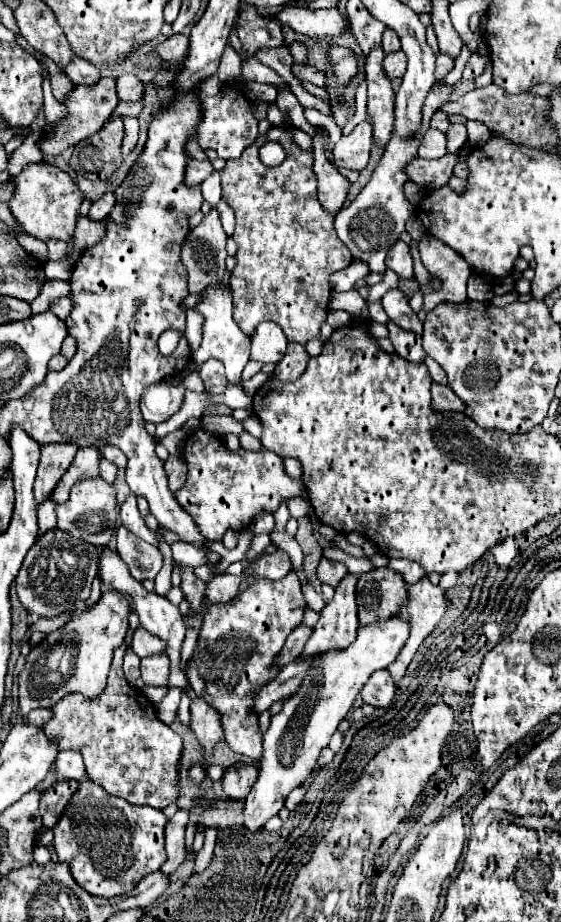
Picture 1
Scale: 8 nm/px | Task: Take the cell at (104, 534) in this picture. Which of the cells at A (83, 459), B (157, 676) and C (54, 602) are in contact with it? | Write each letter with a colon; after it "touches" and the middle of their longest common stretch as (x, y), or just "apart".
A: touches (77, 483)
B: apart
C: touches (79, 538)

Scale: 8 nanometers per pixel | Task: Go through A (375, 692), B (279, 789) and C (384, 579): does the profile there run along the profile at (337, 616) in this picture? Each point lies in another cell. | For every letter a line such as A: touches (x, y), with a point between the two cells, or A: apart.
A: apart
B: touches (344, 648)
C: touches (356, 602)

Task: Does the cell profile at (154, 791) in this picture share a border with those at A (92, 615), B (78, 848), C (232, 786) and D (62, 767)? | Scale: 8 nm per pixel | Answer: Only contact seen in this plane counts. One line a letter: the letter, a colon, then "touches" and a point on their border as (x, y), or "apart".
A: touches (102, 690)
B: touches (121, 797)
C: apart
D: touches (79, 754)

